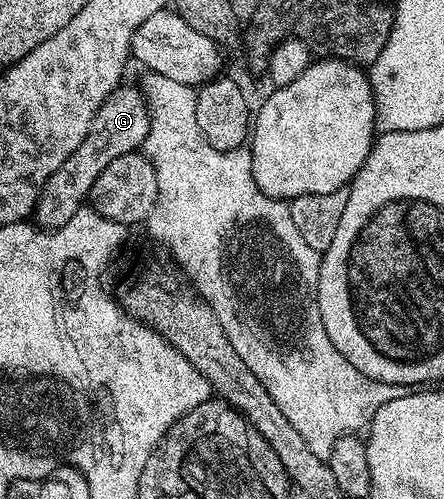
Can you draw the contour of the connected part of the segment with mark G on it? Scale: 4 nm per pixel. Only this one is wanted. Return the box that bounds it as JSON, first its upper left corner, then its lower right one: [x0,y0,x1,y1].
[32,85,150,229]

